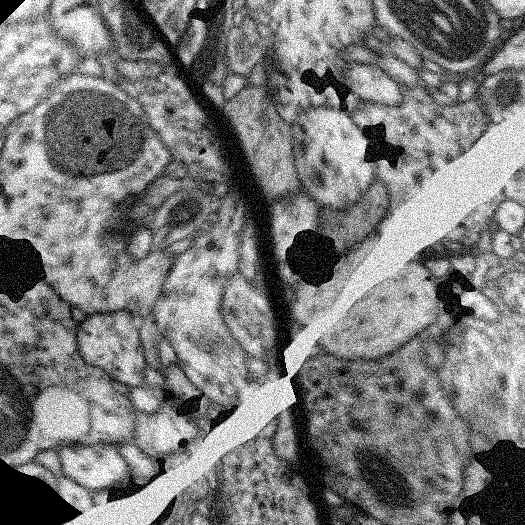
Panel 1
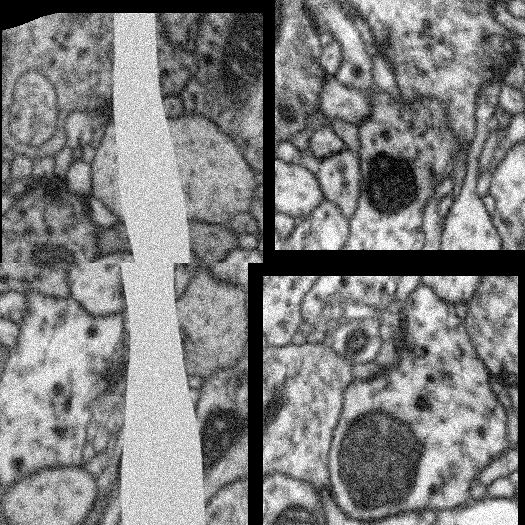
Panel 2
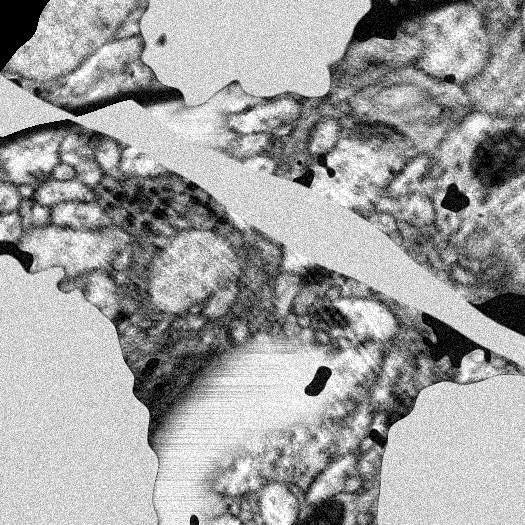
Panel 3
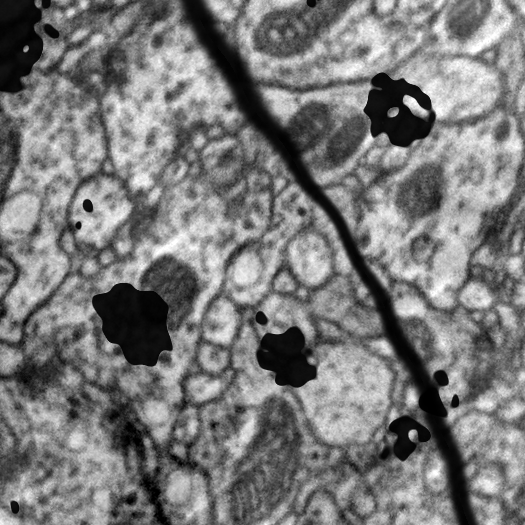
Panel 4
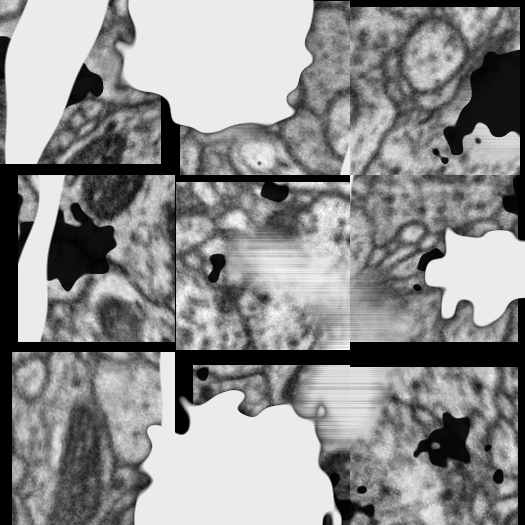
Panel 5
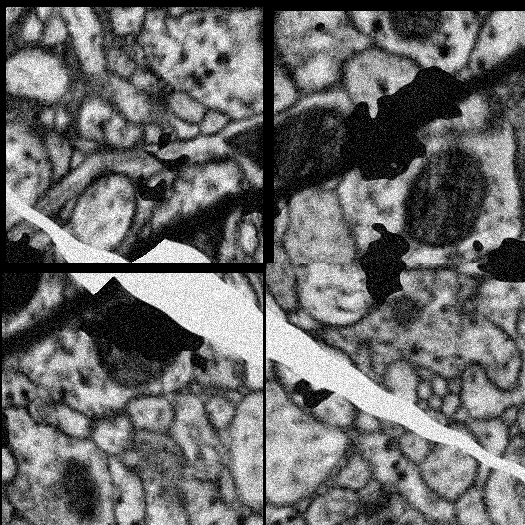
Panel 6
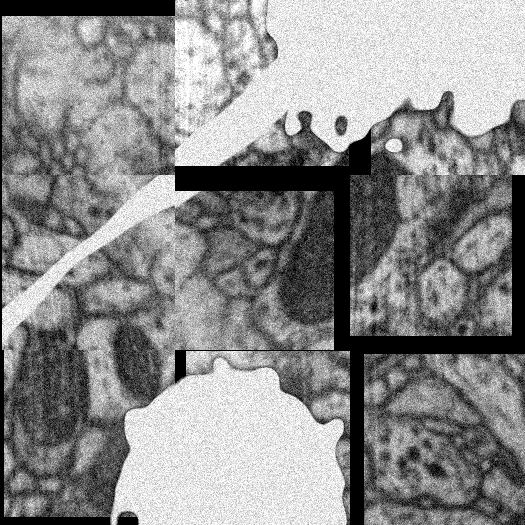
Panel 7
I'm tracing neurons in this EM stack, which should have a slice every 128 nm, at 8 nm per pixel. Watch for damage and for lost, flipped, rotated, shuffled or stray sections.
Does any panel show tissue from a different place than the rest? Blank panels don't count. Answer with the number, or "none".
3

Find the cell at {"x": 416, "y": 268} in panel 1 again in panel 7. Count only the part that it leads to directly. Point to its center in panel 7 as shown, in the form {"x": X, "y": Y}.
{"x": 175, "y": 62}

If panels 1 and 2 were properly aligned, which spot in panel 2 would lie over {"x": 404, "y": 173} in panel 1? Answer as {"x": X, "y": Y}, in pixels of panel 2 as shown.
{"x": 53, "y": 249}

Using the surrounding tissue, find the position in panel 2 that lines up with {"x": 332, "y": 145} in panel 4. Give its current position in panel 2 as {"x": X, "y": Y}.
{"x": 228, "y": 410}

